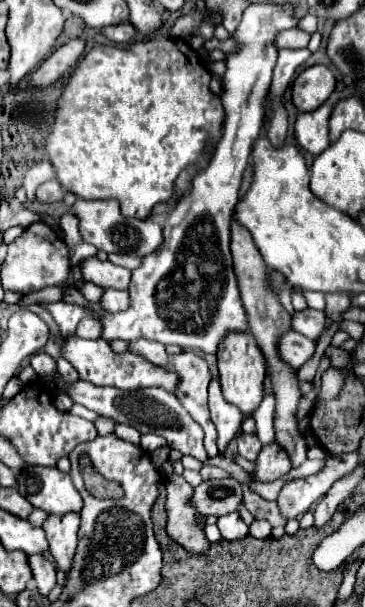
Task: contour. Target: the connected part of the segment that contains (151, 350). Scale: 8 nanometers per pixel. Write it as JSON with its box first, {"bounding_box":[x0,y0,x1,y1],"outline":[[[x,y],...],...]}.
{"bounding_box":[130,340,218,456],"outline":[[[134,340],[130,344],[130,350],[136,352],[136,354],[142,354],[144,358],[148,358],[152,364],[164,368],[164,370],[172,370],[176,376],[178,376],[178,384],[176,384],[176,390],[174,390],[174,396],[182,402],[182,406],[188,410],[188,414],[192,414],[194,422],[198,422],[206,434],[204,438],[204,446],[208,450],[210,456],[216,456],[218,454],[218,448],[216,448],[216,426],[212,424],[210,420],[210,414],[208,414],[208,382],[210,382],[210,372],[208,372],[208,362],[192,352],[192,350],[182,350],[180,354],[168,354],[166,348],[158,342],[150,342],[150,340]]]}

